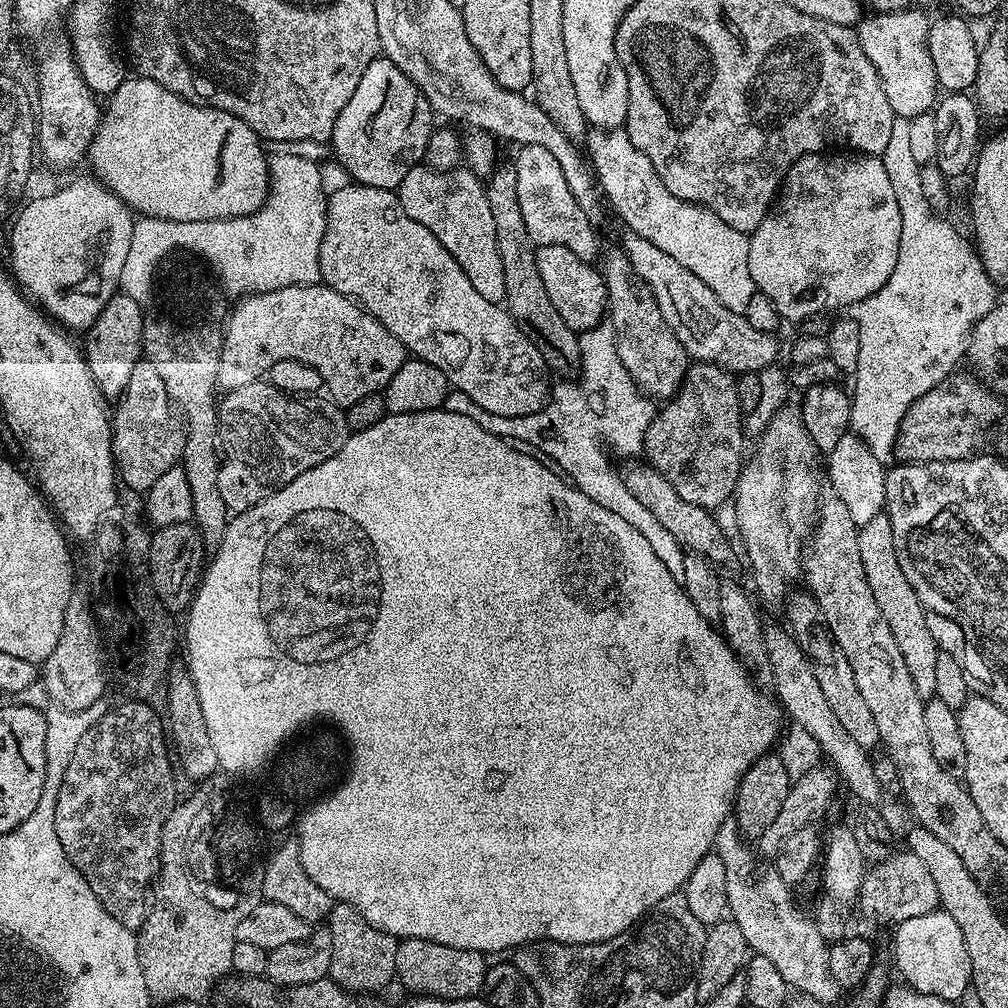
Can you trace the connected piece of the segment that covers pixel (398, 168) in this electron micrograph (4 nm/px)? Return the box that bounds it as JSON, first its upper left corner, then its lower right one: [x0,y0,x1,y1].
[330,58,422,190]

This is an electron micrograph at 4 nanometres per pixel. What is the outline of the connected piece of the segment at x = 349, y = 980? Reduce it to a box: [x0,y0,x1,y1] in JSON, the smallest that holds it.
[326,902,397,994]

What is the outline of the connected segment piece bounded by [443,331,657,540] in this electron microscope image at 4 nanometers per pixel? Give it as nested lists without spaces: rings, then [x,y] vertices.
[[[582,332],[579,337],[580,381],[568,384],[557,392],[555,389],[544,407],[536,412],[525,416],[490,414],[490,410],[478,406],[474,398],[466,398],[466,394],[455,390],[445,395],[443,411],[466,414],[466,418],[478,422],[482,430],[535,450],[545,461],[555,465],[573,488],[582,490],[586,498],[598,502],[598,506],[603,506],[605,510],[618,514],[618,518],[630,522],[630,526],[634,526],[642,538],[652,540],[656,528],[654,514],[650,514],[650,510],[646,510],[646,506],[642,506],[642,502],[638,502],[638,498],[626,490],[623,475],[604,453],[603,441],[608,442],[610,447],[617,448],[622,455],[628,456],[624,458],[635,457],[632,455],[644,447],[646,430],[656,417],[657,409],[652,408],[653,401],[636,387],[626,369],[618,366],[615,347],[605,332]]]

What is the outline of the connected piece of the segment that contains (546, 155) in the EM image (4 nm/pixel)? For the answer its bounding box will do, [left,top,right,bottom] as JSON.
[514,144,600,262]

